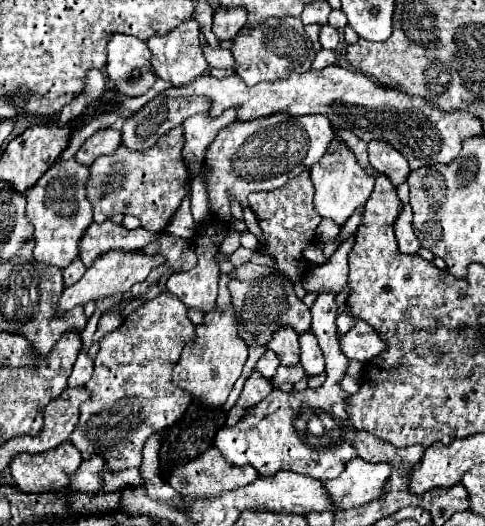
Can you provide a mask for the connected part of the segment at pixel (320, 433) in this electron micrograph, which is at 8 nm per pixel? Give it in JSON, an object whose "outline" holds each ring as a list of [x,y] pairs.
{"outline":[[[319,293],[311,307],[311,317],[311,333],[315,335],[327,361],[325,383],[317,389],[305,389],[301,393],[273,391],[253,407],[251,417],[243,417],[235,427],[225,427],[215,435],[215,445],[229,463],[239,467],[253,465],[261,477],[275,477],[279,471],[293,471],[319,481],[329,481],[343,473],[349,459],[357,457],[353,445],[357,429],[351,427],[347,413],[339,409],[339,381],[347,375],[349,359],[343,351],[339,351],[335,295]]]}

